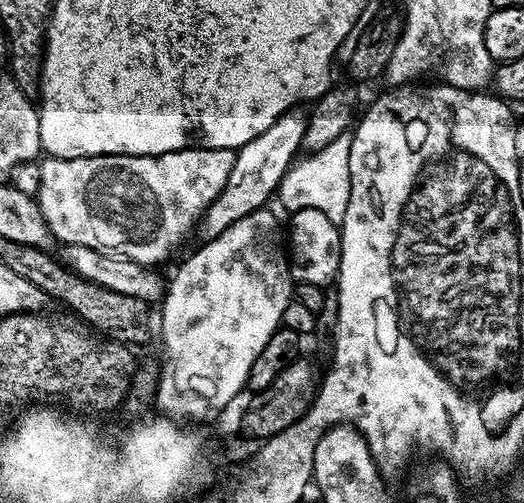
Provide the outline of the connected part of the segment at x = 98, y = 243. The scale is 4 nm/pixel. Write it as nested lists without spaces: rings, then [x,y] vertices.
[[[179,149],[173,153],[163,153],[157,157],[131,157],[125,153],[103,153],[97,157],[79,157],[78,159],[62,159],[61,157],[48,157],[41,160],[38,165],[38,204],[40,214],[48,224],[48,230],[57,242],[64,245],[81,245],[82,247],[94,247],[94,251],[111,253],[117,257],[125,257],[131,261],[137,261],[140,265],[149,267],[159,266],[159,261],[164,261],[180,245],[180,240],[188,232],[197,228],[198,222],[204,212],[214,203],[214,199],[226,187],[226,179],[230,179],[230,171],[234,167],[236,150],[234,149]]]

